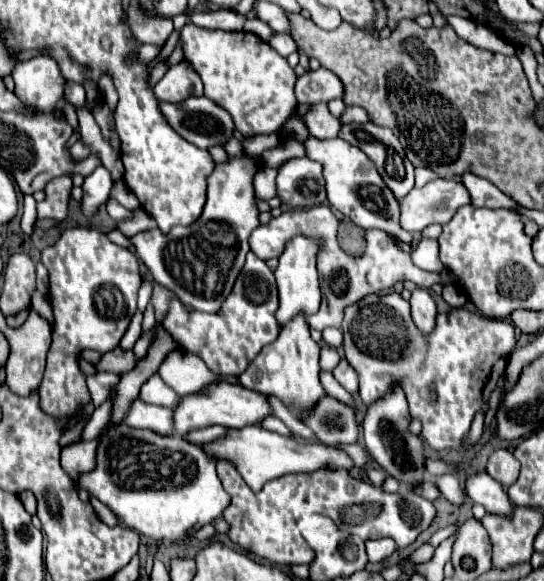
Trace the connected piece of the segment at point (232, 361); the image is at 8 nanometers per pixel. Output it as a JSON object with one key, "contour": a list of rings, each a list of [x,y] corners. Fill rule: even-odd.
{"contour":[[[248,252],[246,264],[236,278],[234,290],[226,298],[220,314],[196,312],[196,316],[192,316],[184,310],[184,306],[172,306],[168,318],[164,318],[162,324],[168,326],[168,332],[176,338],[176,342],[180,342],[182,348],[200,356],[214,374],[236,376],[248,366],[248,362],[252,362],[252,358],[256,358],[262,346],[278,338],[280,324],[276,320],[276,310],[278,288],[274,282],[274,272],[264,260]]]}

